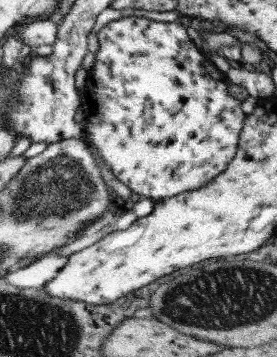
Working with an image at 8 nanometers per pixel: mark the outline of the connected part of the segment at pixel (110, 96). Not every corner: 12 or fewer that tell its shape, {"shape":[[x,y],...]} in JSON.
{"shape":[[185,22],[96,32],[82,140],[153,202],[216,179],[245,115]]}

